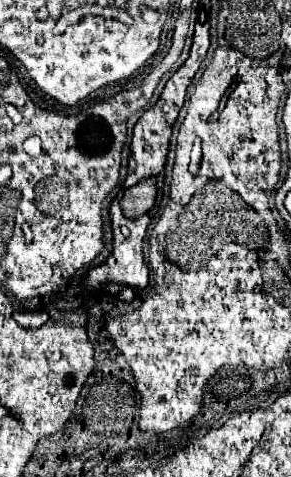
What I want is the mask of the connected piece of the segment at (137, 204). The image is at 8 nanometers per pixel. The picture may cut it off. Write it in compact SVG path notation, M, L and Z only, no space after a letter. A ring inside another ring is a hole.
M147 178L147 180L139 180L135 186L131 186L129 190L125 190L123 198L121 198L121 208L125 212L127 218L135 220L143 214L147 214L157 198L157 184L155 178Z

